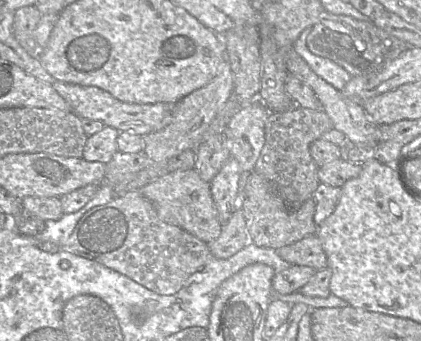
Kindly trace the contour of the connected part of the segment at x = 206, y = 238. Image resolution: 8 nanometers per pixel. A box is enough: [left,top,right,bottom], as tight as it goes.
[138,168,223,244]

